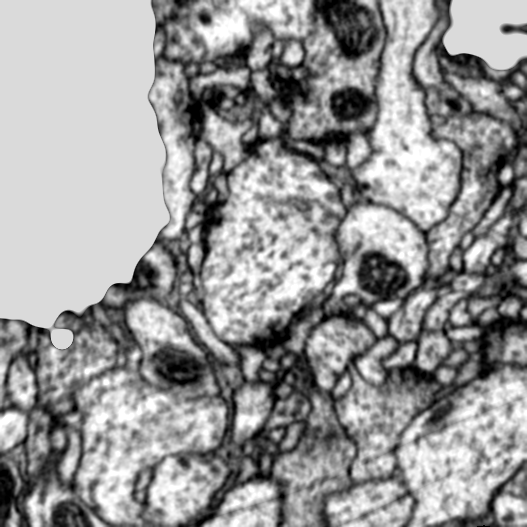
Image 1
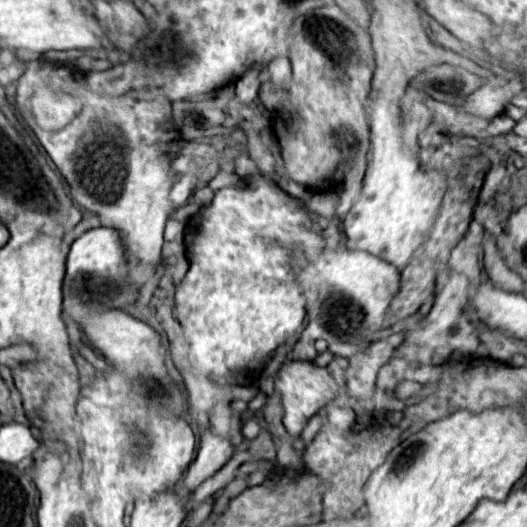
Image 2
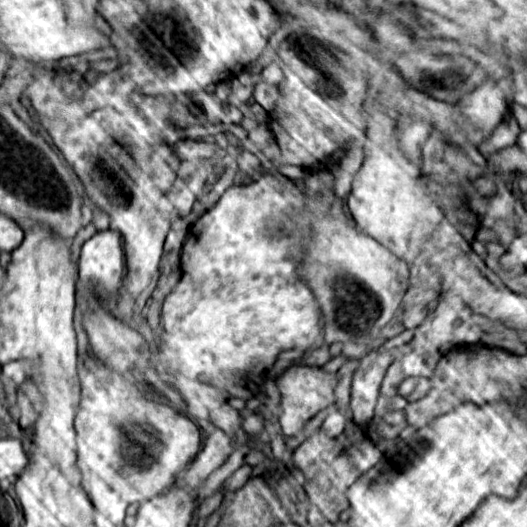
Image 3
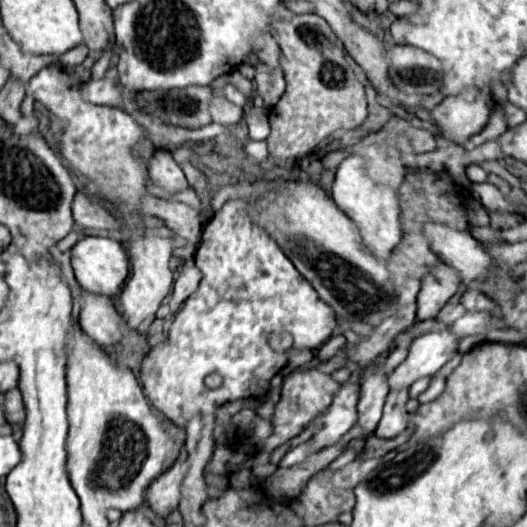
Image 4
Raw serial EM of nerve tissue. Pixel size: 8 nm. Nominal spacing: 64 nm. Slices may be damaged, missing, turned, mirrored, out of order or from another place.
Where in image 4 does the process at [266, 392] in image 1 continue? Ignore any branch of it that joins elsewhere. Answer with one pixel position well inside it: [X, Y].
[164, 495]

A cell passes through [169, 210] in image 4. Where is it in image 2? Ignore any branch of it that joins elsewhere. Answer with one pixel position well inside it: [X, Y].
[186, 165]

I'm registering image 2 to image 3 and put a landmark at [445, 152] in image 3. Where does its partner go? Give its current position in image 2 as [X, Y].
[441, 141]

